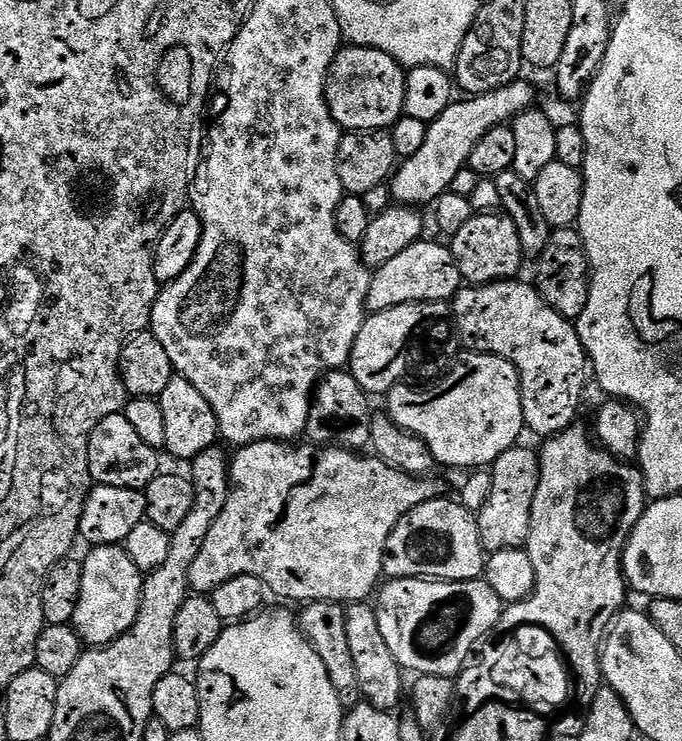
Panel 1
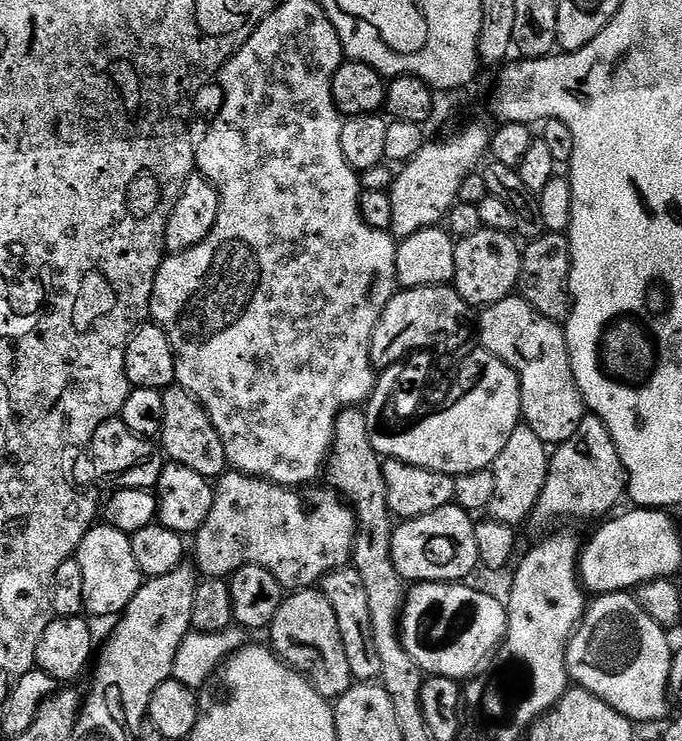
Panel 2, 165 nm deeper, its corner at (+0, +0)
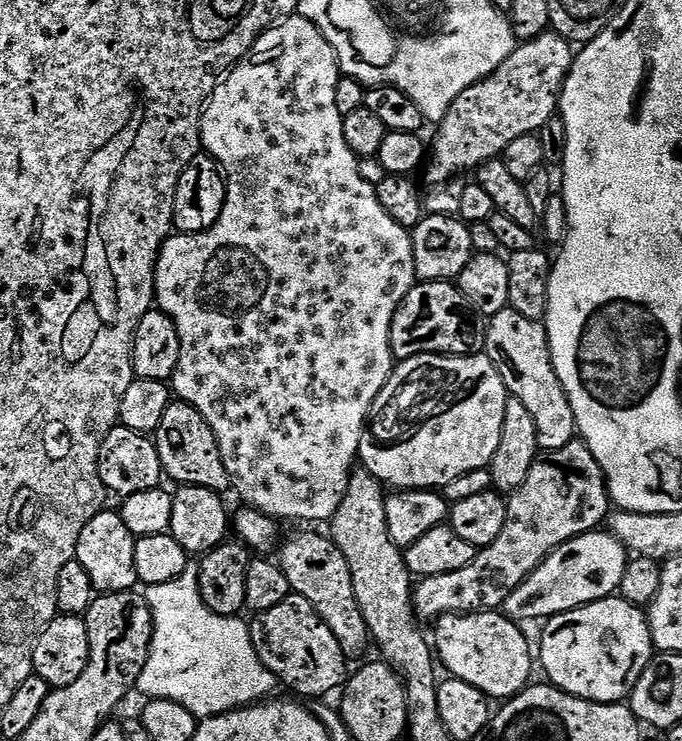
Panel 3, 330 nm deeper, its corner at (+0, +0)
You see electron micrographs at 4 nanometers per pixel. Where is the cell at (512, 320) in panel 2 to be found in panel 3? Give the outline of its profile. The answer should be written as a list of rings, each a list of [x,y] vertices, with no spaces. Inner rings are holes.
[[[503,308],[487,321],[483,351],[490,362],[494,362],[502,382],[508,387],[509,397],[522,402],[522,406],[530,410],[534,427],[538,429],[538,446],[541,450],[562,450],[562,446],[577,439],[574,410],[570,410],[570,398],[562,382],[558,382],[548,345],[548,329],[541,321],[522,318],[522,314],[514,309]]]

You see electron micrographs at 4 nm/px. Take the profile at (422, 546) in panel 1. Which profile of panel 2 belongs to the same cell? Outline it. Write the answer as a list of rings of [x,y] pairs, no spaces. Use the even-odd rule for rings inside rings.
[[[454,502],[442,506],[442,510],[433,510],[430,514],[422,514],[422,518],[397,523],[392,529],[392,557],[398,574],[405,582],[418,584],[451,584],[467,581],[468,575],[475,568],[481,567],[476,525],[477,521],[468,511],[458,507]]]

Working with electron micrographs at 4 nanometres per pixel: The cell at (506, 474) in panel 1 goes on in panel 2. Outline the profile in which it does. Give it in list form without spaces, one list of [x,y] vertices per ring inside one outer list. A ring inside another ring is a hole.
[[[521,426],[510,434],[502,454],[492,464],[494,474],[494,498],[486,512],[489,517],[503,524],[520,526],[531,516],[536,503],[540,501],[542,486],[548,473],[548,462],[550,459],[549,445],[534,434],[527,426]]]

